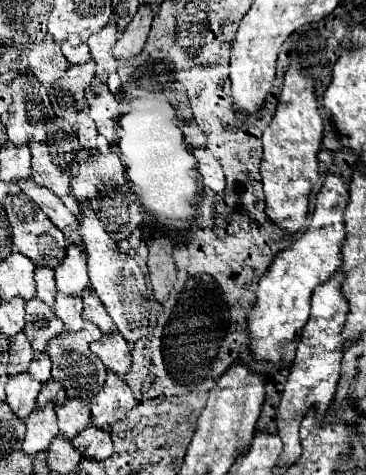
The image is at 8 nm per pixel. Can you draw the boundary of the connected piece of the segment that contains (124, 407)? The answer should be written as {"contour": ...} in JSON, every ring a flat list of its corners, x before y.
{"contour":[[108,373,108,379,92,401,92,425,100,429,110,429,112,423,124,419,136,405,132,391,126,383,122,383,114,373]]}

